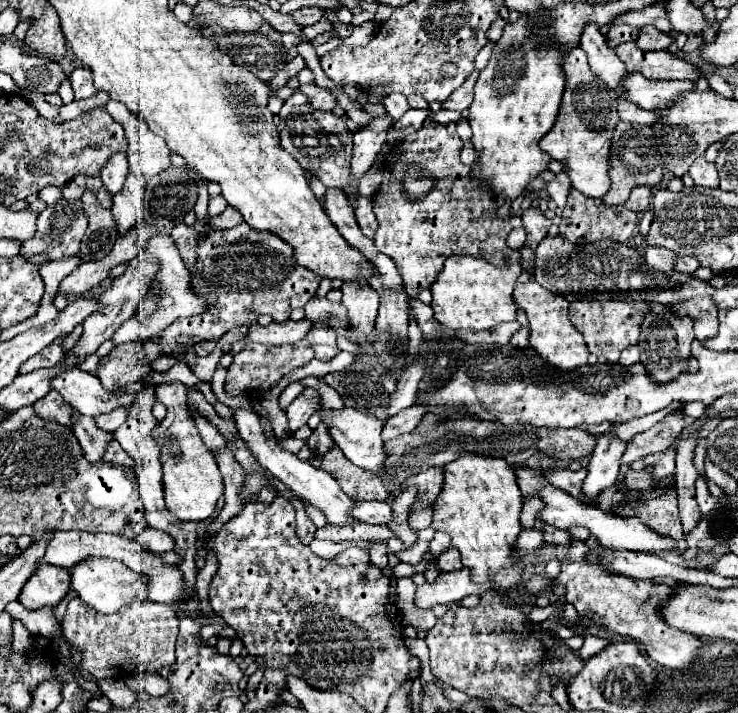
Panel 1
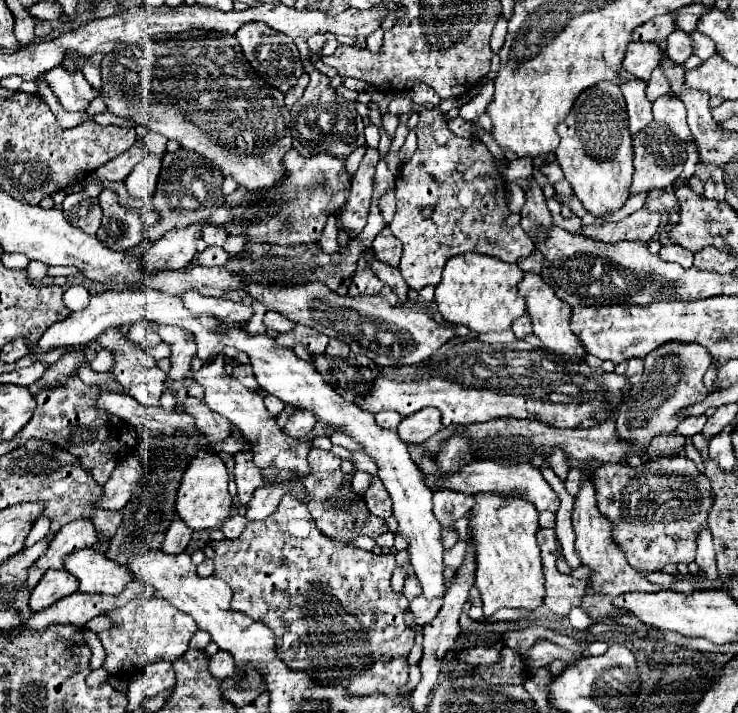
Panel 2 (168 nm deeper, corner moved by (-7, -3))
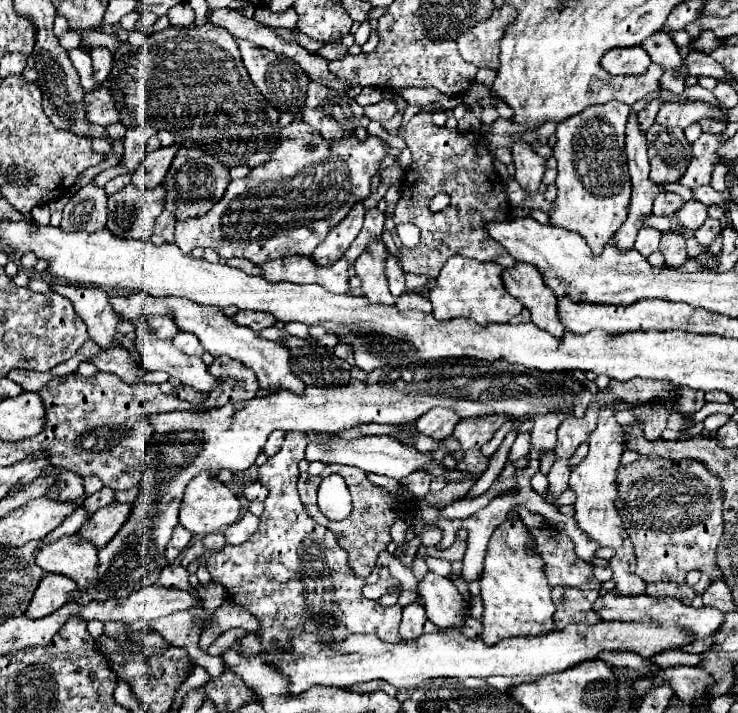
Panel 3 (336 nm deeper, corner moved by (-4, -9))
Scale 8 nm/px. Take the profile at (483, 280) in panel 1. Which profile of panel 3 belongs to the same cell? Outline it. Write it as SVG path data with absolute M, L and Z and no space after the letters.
M453 256L445 262L435 284L427 292L427 298L433 304L433 316L437 320L449 318L473 318L477 324L491 322L509 322L523 310L523 304L513 296L505 296L505 286L501 280L501 266L495 262L479 262L463 256Z

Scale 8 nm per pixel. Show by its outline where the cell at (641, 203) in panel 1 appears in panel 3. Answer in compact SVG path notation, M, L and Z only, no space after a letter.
M689 200L679 212L675 212L675 216L685 230L693 232L699 228L699 224L703 224L707 220L707 208L695 200Z

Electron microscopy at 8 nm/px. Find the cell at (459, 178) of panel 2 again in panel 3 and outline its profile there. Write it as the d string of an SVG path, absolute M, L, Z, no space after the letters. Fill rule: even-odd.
M419 112L409 122L403 122L399 126L399 134L413 154L413 164L405 174L401 200L397 202L393 220L395 224L411 222L421 228L421 242L415 248L403 246L397 230L389 232L397 248L401 250L403 270L435 278L445 260L455 254L485 262L495 260L495 256L499 254L505 254L505 248L497 244L483 226L489 220L507 218L509 200L503 190L503 180L493 168L493 158L489 150L481 144L477 132L439 128L433 124L431 114ZM439 192L449 194L451 204L441 212L431 212L429 202Z

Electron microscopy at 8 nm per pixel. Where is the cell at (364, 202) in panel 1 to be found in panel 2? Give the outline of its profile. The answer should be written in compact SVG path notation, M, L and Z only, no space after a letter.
M384 226L382 230L380 230L380 234L374 238L374 250L376 250L376 256L382 260L382 262L386 262L386 264L390 264L390 266L398 266L398 260L400 260L400 256L402 256L402 244L400 244L400 240L388 230L388 226Z

